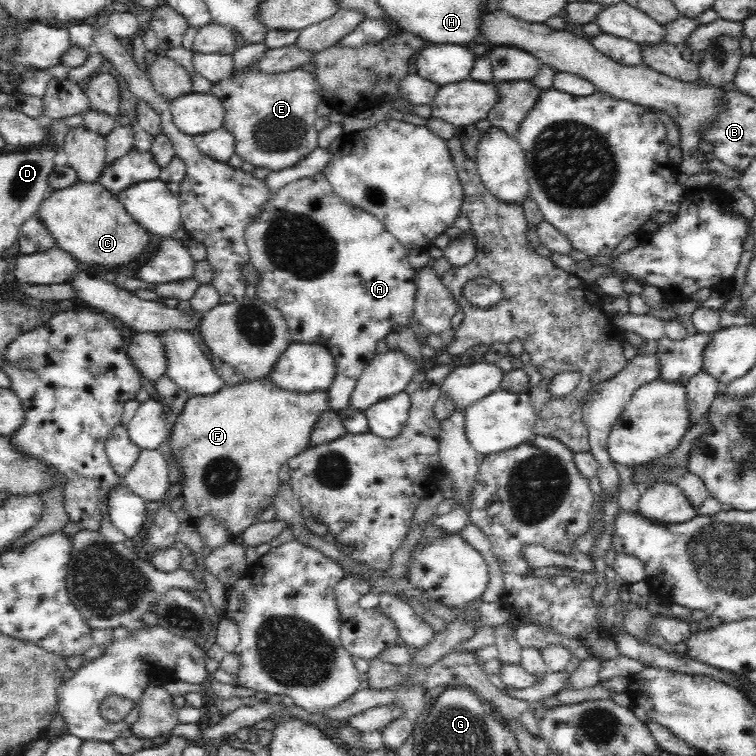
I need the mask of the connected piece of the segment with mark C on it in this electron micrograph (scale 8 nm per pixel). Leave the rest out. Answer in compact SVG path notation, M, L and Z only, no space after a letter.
M77 182L62 190L49 191L36 216L54 237L55 246L84 264L122 266L134 260L150 244L150 233L134 221L117 195L102 185Z

